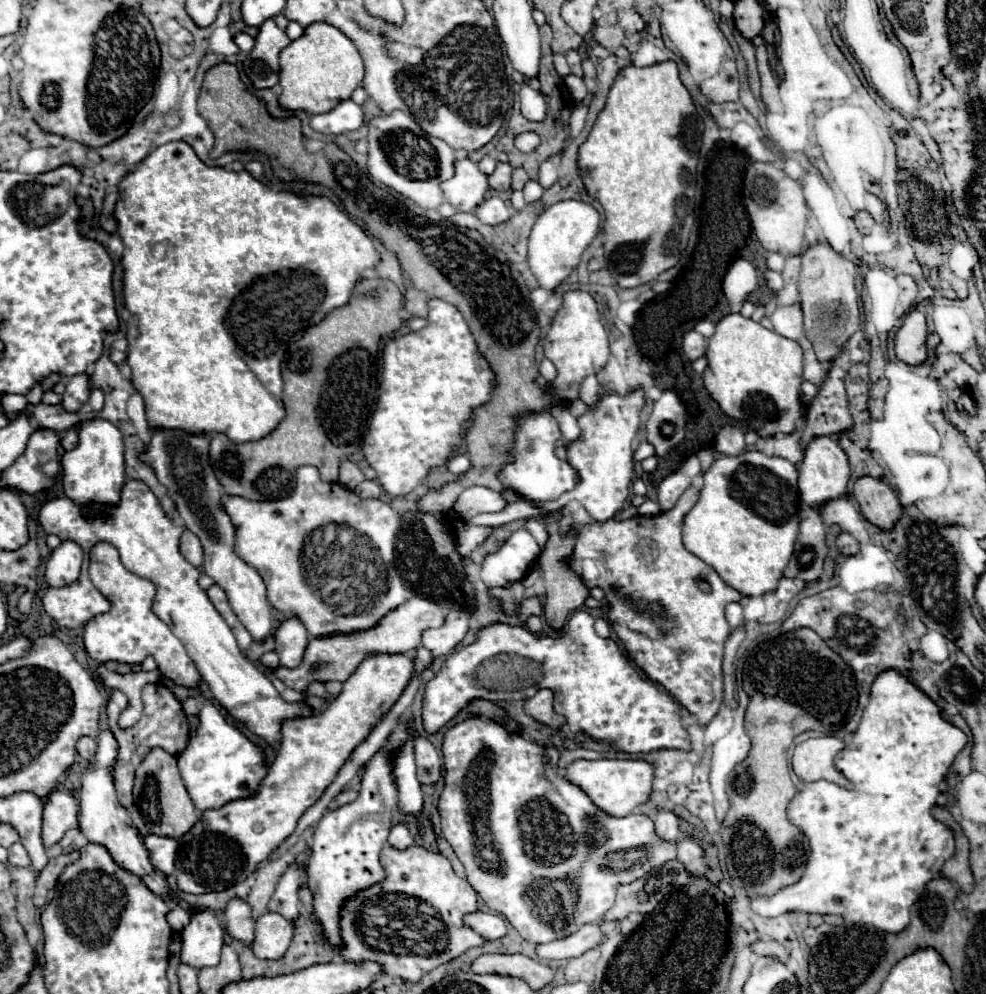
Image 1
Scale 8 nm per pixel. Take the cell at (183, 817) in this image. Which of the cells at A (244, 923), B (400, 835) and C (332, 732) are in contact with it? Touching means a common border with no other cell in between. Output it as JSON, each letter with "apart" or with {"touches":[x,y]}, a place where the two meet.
{"A":"apart","B":"apart","C":{"touches":[191,827]}}

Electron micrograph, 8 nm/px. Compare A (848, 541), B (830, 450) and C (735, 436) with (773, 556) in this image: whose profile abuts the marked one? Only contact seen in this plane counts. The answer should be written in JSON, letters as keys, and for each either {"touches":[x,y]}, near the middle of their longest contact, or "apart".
{"A":"apart","B":{"touches":[797,483]},"C":{"touches":[732,455]}}

